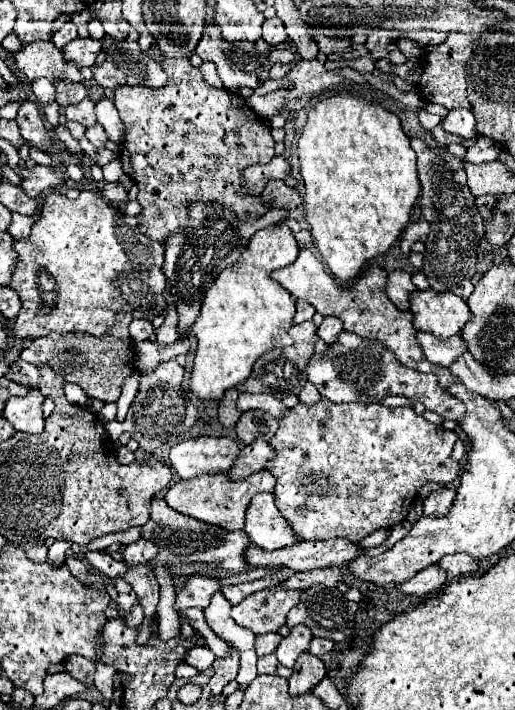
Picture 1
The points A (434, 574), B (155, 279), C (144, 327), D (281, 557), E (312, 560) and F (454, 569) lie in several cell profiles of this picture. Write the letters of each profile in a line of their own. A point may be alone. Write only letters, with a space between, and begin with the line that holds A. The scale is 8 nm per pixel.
A
B
C
D E
F

